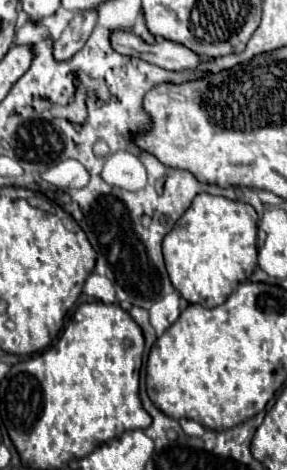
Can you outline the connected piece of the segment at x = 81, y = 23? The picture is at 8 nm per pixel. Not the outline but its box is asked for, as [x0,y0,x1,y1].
[53,16,97,62]

